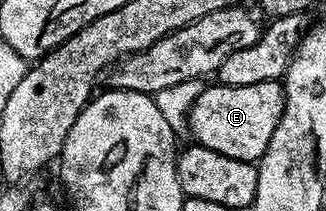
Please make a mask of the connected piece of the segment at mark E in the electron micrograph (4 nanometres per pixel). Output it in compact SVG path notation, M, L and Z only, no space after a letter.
M279 81L256 82L256 86L228 86L214 82L206 86L191 106L188 119L188 132L194 135L197 143L203 144L208 150L216 150L220 154L228 154L228 158L257 162L262 159L264 150L268 150L268 142L272 142L272 130L280 122L284 114L284 98L286 92Z

